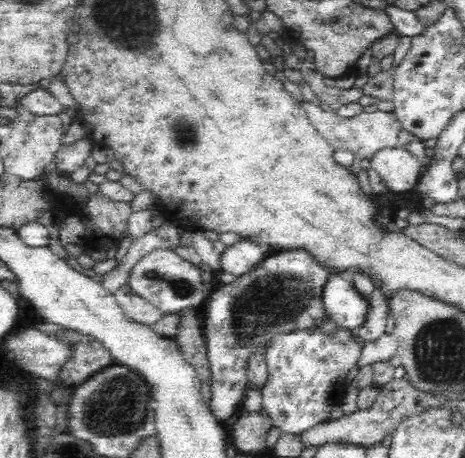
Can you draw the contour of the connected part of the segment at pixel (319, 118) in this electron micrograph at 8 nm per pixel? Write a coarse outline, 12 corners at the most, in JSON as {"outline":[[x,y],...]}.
{"outline":[[301,107],[332,148],[369,160],[398,146],[393,112],[341,118],[332,108]]}

